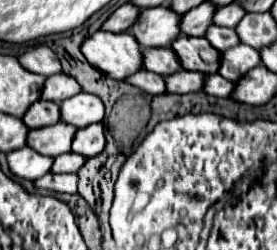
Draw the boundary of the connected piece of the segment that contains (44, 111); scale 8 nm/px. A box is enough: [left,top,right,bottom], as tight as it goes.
[22,100,60,128]

